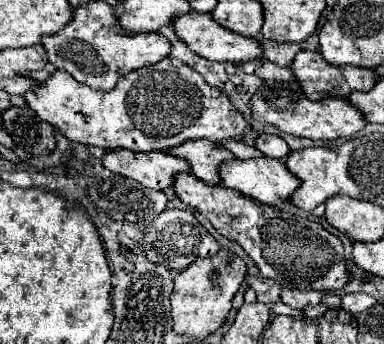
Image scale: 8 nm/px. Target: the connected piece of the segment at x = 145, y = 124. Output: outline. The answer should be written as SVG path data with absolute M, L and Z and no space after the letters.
M171 57L123 75L115 89L107 93L77 83L65 71L55 71L37 89L27 91L23 99L29 109L69 141L103 149L167 151L189 139L205 137L221 143L239 133L245 135L245 143L253 145L257 137L243 115L229 109L229 99L223 91L209 87L197 71Z

